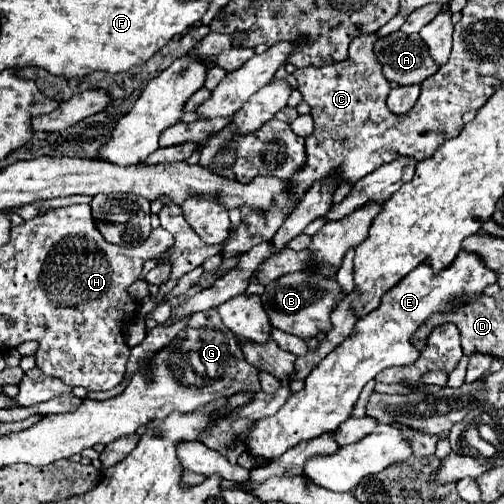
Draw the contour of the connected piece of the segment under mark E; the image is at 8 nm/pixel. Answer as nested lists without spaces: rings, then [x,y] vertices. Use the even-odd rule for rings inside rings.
[[[459,251],[455,261],[439,273],[433,271],[429,261],[423,261],[381,297],[375,311],[355,323],[353,333],[307,375],[305,387],[299,393],[293,393],[275,415],[259,419],[249,433],[241,435],[247,451],[255,457],[275,459],[301,441],[309,441],[325,431],[335,431],[351,417],[353,405],[367,381],[387,367],[411,365],[419,359],[421,351],[411,343],[411,339],[431,315],[455,311],[455,307],[459,307],[455,301],[459,299],[463,303],[479,299],[485,287],[493,283],[497,283],[497,273],[485,267],[483,259],[473,251]]]

